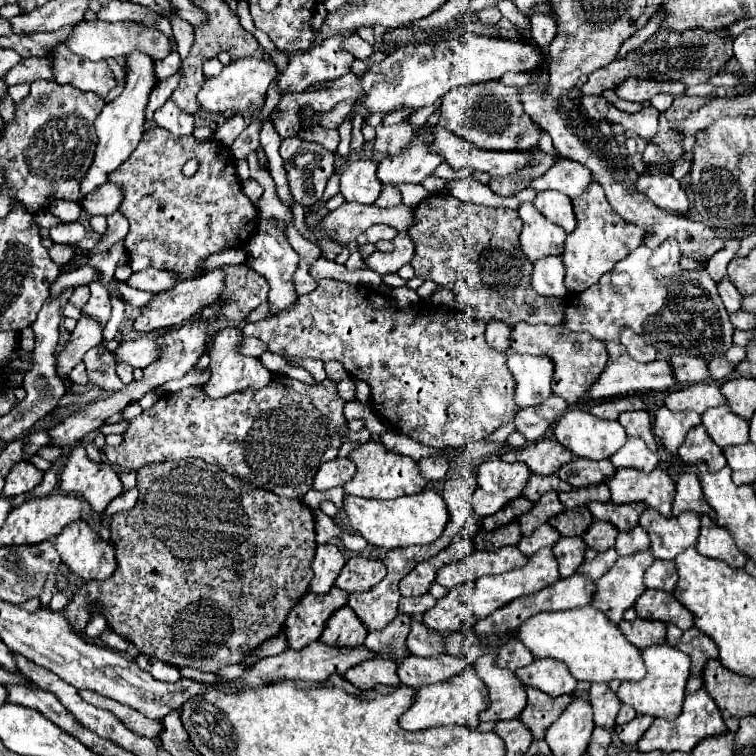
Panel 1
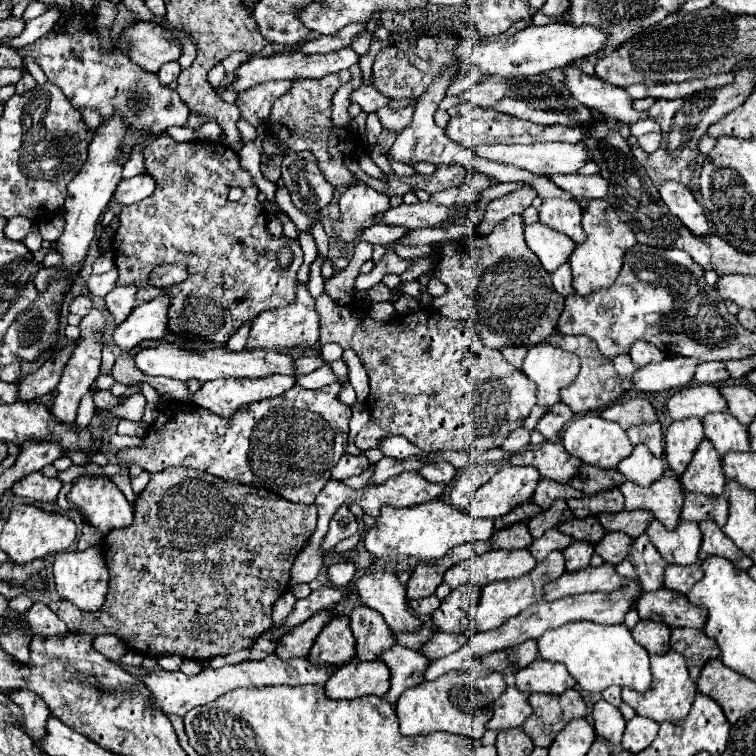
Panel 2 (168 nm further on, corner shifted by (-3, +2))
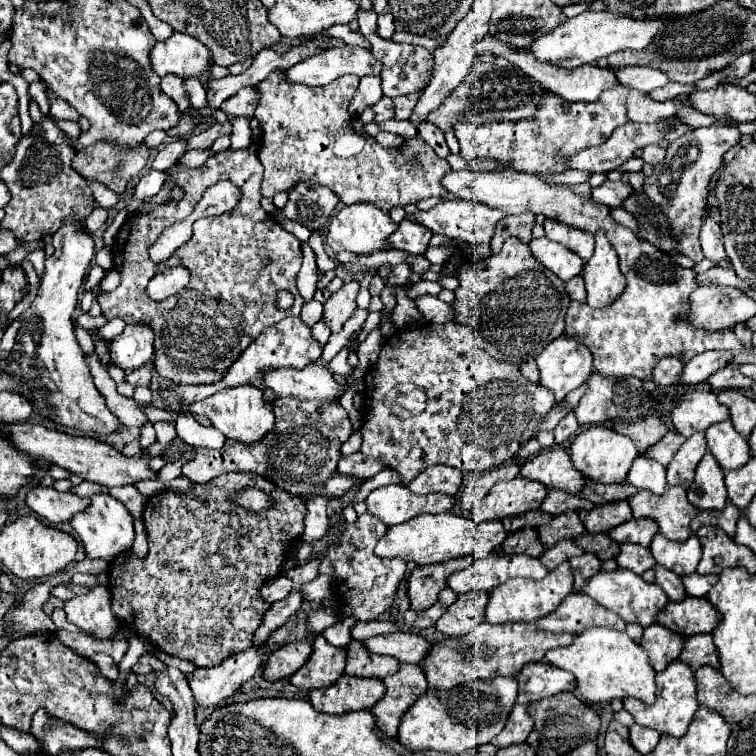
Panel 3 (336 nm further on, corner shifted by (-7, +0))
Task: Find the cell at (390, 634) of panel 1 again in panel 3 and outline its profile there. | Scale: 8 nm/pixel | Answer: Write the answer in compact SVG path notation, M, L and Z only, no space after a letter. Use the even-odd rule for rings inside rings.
M401 664L397 674L383 678L383 684L385 696L377 702L377 706L371 706L369 712L375 716L377 728L385 736L395 738L401 716L419 696L427 692L427 680L417 664Z

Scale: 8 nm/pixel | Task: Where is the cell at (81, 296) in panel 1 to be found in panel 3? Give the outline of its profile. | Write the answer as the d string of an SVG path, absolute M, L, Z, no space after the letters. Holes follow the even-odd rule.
M87 312L79 316L79 326L81 326L81 328L85 328L85 330L97 330L97 328L101 328L101 326L103 326L103 322L105 322L105 320L95 318L95 316L87 314Z

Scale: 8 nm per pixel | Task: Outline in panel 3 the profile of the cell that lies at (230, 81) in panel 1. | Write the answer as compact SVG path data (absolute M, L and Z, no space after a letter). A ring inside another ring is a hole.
M343 46L335 50L321 52L313 58L305 58L285 70L285 78L291 82L299 82L305 86L325 86L345 74L353 76L379 76L381 60L377 60L365 48Z

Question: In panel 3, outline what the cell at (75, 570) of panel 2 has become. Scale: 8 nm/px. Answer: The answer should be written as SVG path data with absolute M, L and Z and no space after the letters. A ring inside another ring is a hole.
M95 586L89 594L75 596L65 602L63 610L67 612L69 622L97 640L113 640L117 634L119 622L113 618L111 592L105 586Z

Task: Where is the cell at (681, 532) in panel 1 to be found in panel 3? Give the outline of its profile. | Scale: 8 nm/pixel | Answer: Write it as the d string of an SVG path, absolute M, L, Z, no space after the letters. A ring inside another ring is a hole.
M657 534L653 538L651 552L657 564L665 566L677 576L693 574L701 560L701 544L697 542L695 536L691 536L687 542L671 542L661 534Z

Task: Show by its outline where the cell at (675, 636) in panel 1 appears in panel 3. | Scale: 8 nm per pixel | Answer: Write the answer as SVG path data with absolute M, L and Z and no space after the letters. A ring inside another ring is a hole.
M695 634L685 638L685 646L681 652L681 662L685 662L691 670L699 670L701 666L711 666L719 670L719 656L713 644L711 634Z

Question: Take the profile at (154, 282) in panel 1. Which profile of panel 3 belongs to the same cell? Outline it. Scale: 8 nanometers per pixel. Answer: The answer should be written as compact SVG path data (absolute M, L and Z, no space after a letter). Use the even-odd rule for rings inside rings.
M111 318L103 328L99 328L99 336L111 342L115 336L123 332L123 328L125 328L125 322L121 322L121 318Z

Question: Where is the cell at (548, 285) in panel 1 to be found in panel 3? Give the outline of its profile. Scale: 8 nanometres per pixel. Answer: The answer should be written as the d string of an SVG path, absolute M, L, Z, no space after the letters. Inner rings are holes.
M575 276L575 278L571 278L569 282L565 282L565 290L567 290L567 294L569 294L571 300L585 302L585 298L587 298L585 284L583 284L583 278L581 278L581 276Z

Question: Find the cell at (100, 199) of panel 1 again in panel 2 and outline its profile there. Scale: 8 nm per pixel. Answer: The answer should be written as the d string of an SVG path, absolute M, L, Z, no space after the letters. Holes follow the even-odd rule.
M139 174L133 178L121 180L121 184L117 186L117 190L113 194L113 200L119 206L129 206L129 204L135 204L135 202L147 198L153 190L155 190L155 180L147 174Z

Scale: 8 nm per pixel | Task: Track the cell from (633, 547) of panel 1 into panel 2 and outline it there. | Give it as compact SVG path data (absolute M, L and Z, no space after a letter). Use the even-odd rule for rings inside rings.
M647 534L637 536L637 540L633 540L633 544L629 546L627 560L635 566L635 570L639 574L639 582L645 592L663 588L663 570L667 564L661 558L661 554L657 552L657 548L653 548Z

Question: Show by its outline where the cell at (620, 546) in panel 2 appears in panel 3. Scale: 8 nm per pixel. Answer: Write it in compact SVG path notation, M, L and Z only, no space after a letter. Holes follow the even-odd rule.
M623 544L621 554L617 556L619 568L631 570L635 574L643 574L655 566L655 560L651 556L651 550L637 544Z

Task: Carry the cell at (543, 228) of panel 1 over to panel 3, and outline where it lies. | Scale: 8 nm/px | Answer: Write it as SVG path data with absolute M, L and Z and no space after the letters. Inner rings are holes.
M533 238L529 250L537 258L537 262L541 262L547 270L557 274L563 282L567 282L573 276L579 276L585 264L575 252L569 252L569 248L547 238Z

